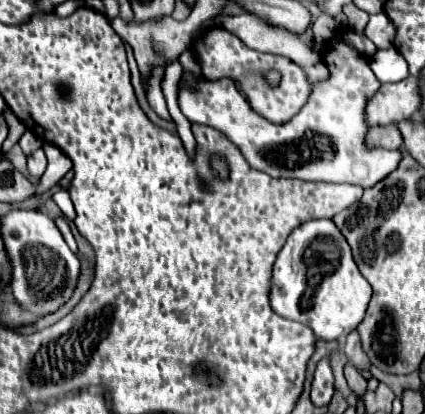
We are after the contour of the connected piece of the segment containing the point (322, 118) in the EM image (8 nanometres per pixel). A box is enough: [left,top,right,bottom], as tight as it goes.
[179,31,401,187]

